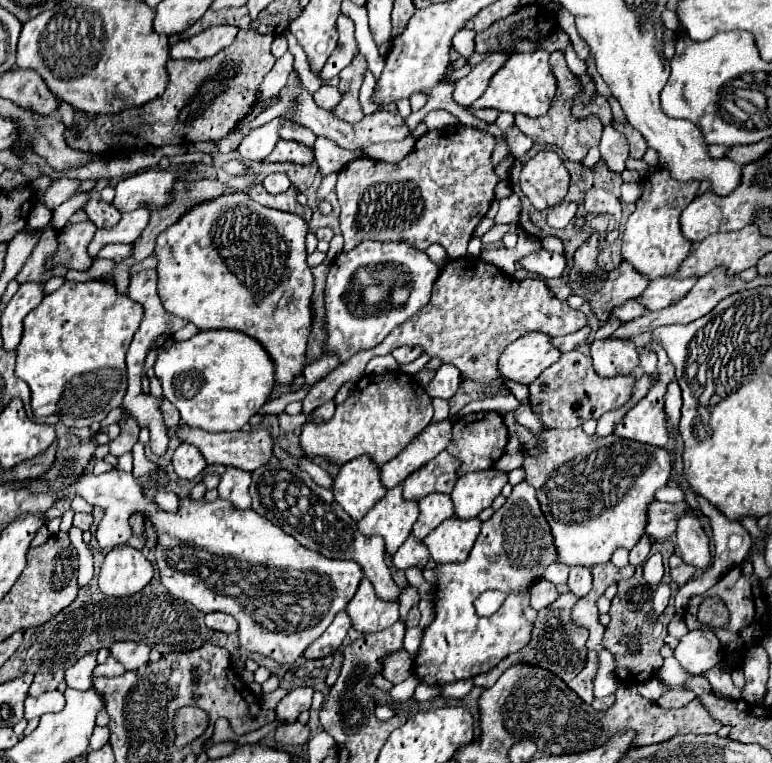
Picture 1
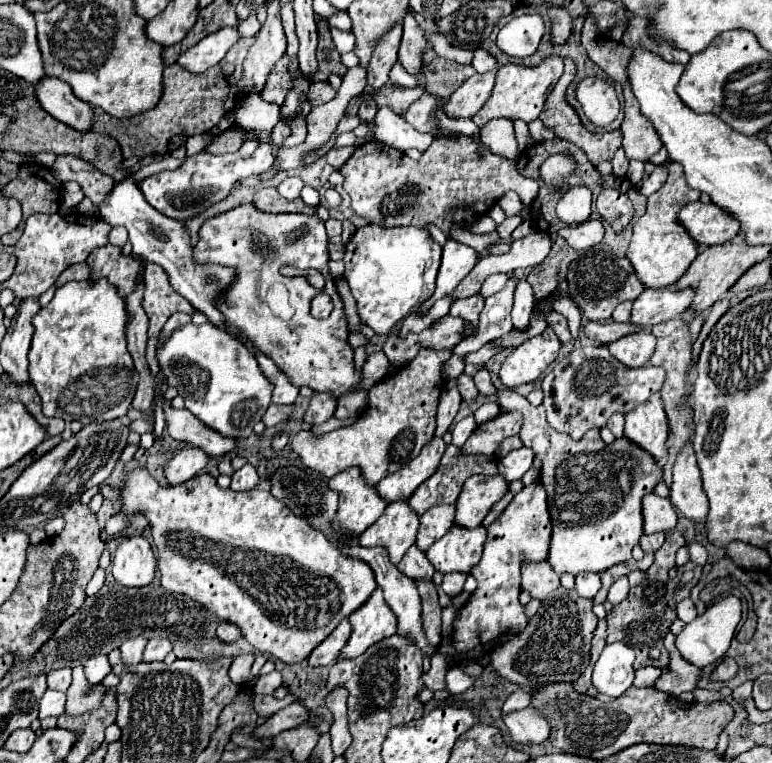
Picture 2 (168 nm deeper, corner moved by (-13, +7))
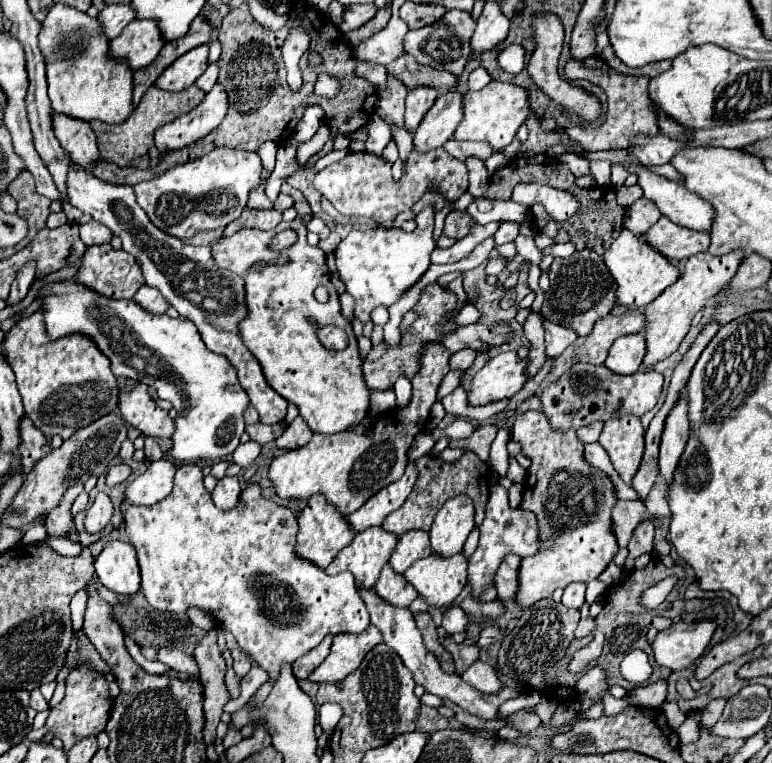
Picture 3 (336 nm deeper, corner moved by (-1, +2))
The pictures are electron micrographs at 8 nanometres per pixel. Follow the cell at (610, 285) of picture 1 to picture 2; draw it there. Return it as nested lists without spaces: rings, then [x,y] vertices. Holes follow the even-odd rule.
[[[599,243],[595,247],[583,251],[575,261],[571,261],[567,283],[569,283],[571,297],[579,303],[585,317],[591,321],[611,319],[613,309],[621,301],[635,301],[641,295],[641,291],[645,289],[645,285],[635,275],[635,269],[629,263],[629,259],[617,257],[613,253],[613,249],[605,243]]]

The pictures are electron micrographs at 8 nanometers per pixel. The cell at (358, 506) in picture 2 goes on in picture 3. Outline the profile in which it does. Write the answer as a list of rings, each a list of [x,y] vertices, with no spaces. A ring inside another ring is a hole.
[[[315,494],[305,510],[297,516],[299,522],[299,532],[297,532],[297,544],[295,544],[295,554],[303,560],[309,560],[313,564],[317,564],[319,568],[327,568],[333,558],[339,554],[341,548],[345,548],[351,540],[353,540],[353,532],[347,524],[347,518],[343,518],[341,514],[337,514],[337,508],[333,504],[327,504],[325,498],[321,494]]]

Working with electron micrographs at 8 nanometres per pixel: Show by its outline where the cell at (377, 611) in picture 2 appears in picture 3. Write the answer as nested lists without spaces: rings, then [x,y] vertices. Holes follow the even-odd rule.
[[[369,626],[363,634],[339,634],[333,638],[333,646],[329,656],[315,668],[307,680],[323,684],[339,684],[343,682],[357,666],[361,664],[361,658],[381,642],[381,632],[375,626]]]

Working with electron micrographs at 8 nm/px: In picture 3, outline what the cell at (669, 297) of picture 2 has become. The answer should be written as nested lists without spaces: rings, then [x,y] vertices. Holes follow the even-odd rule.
[[[627,310],[623,316],[605,316],[595,322],[591,334],[585,338],[585,342],[575,352],[575,362],[589,362],[589,364],[603,364],[605,356],[611,348],[611,344],[619,336],[645,332],[645,316],[641,310]]]

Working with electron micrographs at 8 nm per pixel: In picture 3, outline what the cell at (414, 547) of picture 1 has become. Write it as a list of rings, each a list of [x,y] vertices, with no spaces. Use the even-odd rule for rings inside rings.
[[[385,566],[381,570],[381,576],[379,576],[373,592],[379,598],[383,598],[385,602],[399,606],[399,608],[407,608],[417,598],[417,590],[413,590],[413,586],[409,586],[409,582],[405,582],[405,578],[401,574],[395,574],[391,570],[391,566]]]

